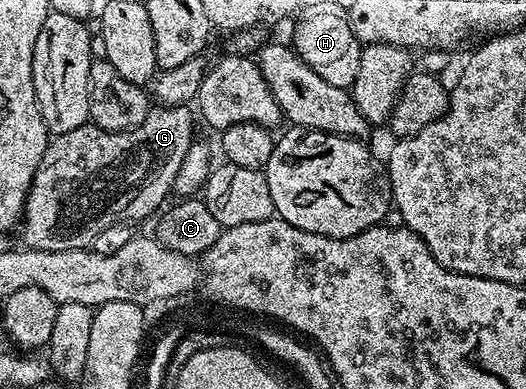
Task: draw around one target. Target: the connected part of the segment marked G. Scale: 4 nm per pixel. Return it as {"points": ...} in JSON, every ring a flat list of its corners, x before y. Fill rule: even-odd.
{"points":[[188,105,152,107,146,115,146,119,143,119,142,123,137,126,136,129,120,130,117,133,111,133,110,131,99,129,96,125,89,123,82,127,74,127,74,131,55,134,55,136,49,140,46,151,42,155,42,163,38,163,38,171,34,175,34,179,30,183,30,191,26,195,22,224,18,229,18,233,24,236,23,244,27,246,27,248,37,249,38,251,87,249,91,246,92,240,94,240,102,230,109,229,115,225,140,221,143,217,150,216,152,212,155,214,157,210,165,204,164,196,169,196,169,194,172,193,174,175,178,175,178,167,182,167,182,159,186,159,186,151,190,151,190,147,192,146,194,134,192,134,191,112,193,113,193,110,189,108]]}

